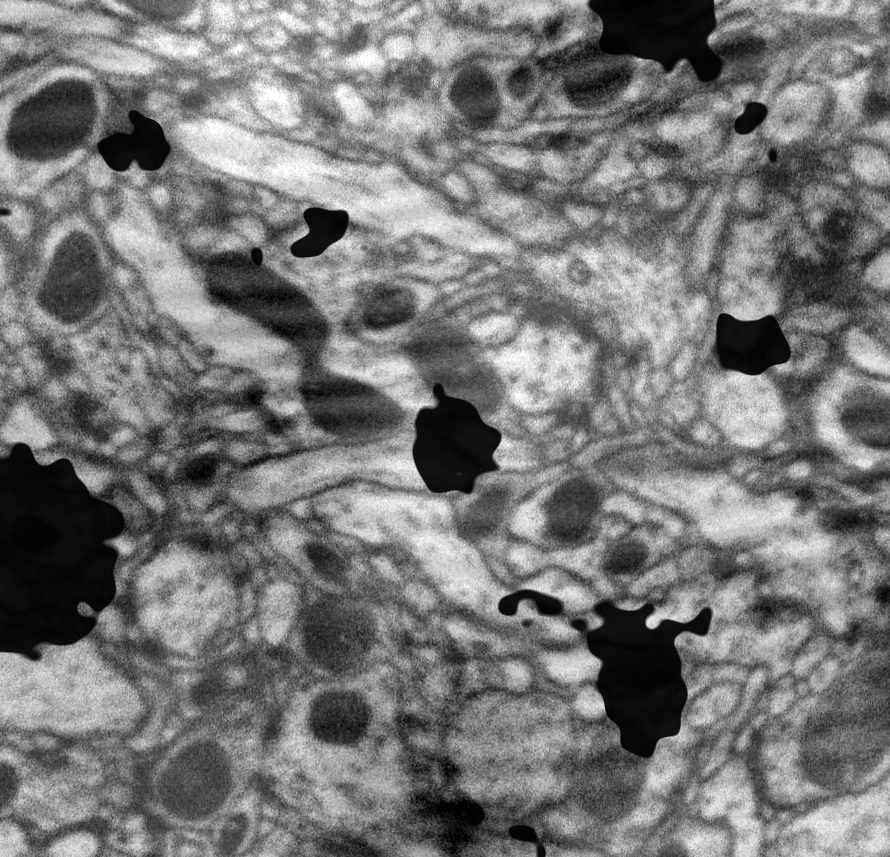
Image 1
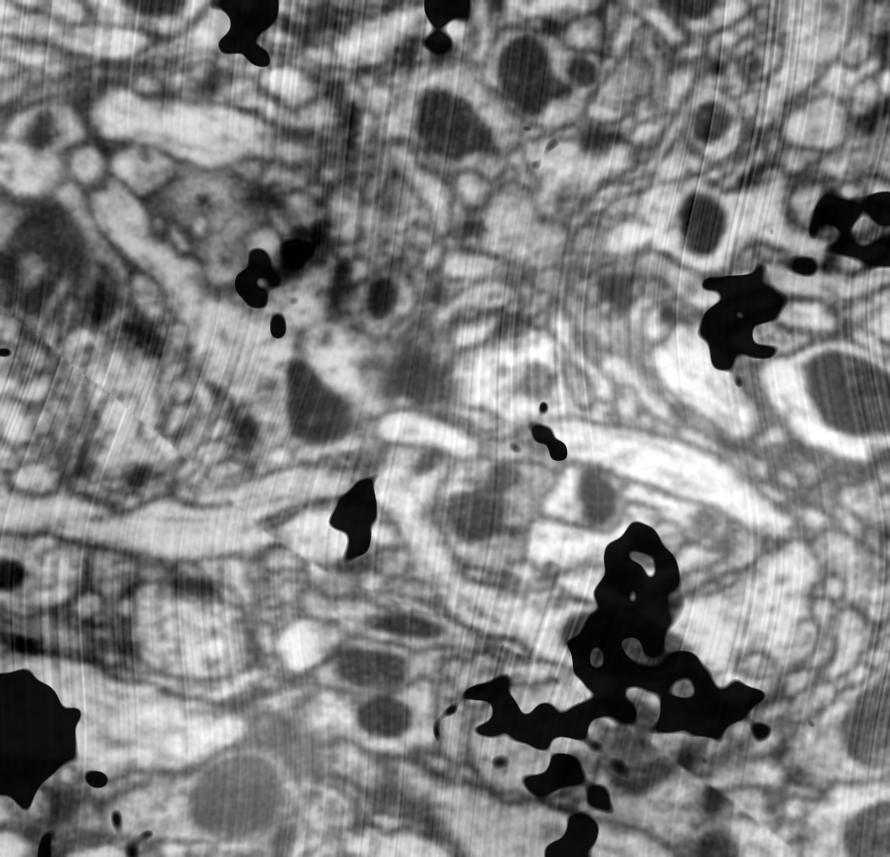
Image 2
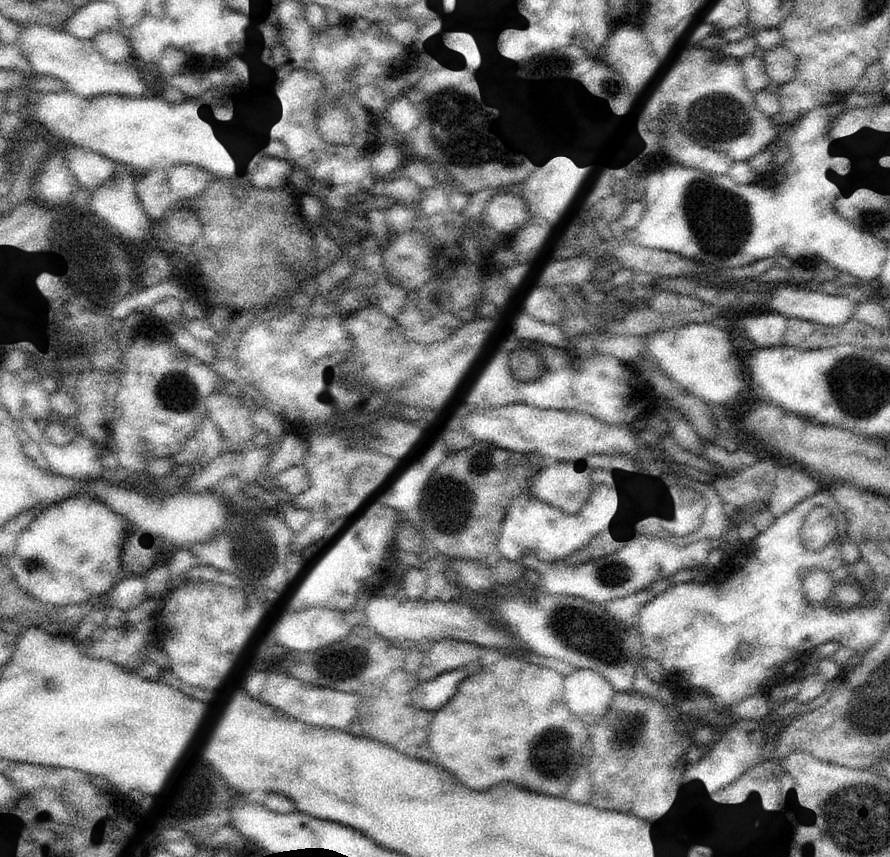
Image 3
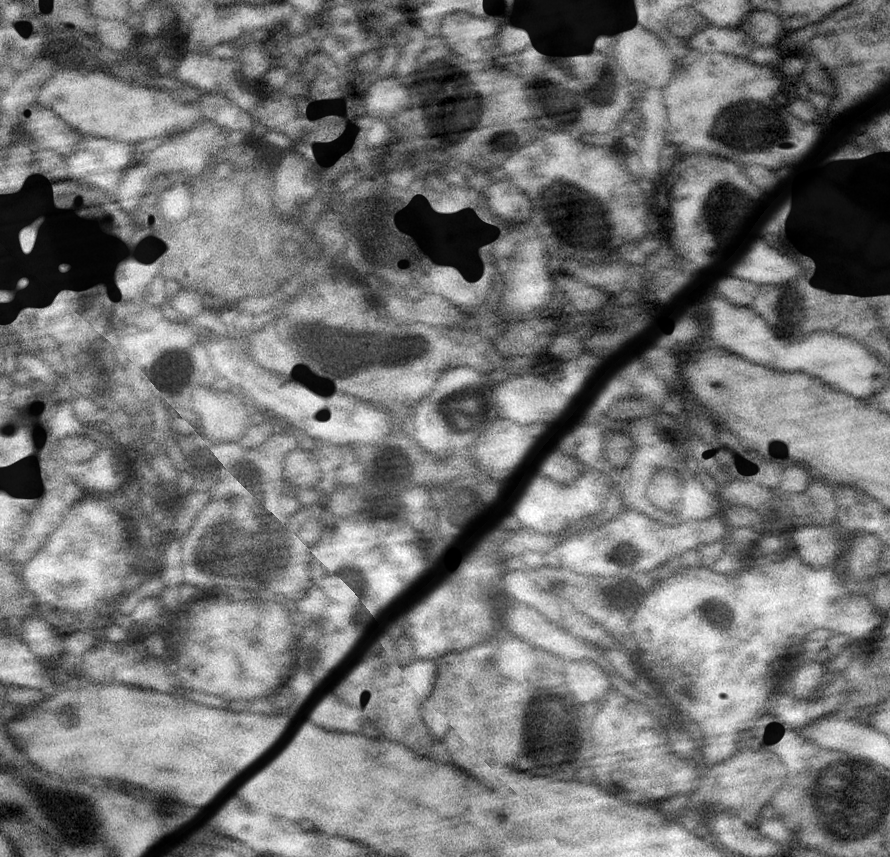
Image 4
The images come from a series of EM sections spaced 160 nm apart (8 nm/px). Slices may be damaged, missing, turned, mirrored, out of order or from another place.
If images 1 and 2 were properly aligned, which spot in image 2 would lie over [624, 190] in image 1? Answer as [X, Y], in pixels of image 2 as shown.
[620, 195]

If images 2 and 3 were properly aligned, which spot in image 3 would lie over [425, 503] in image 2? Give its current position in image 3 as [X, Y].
[419, 500]

